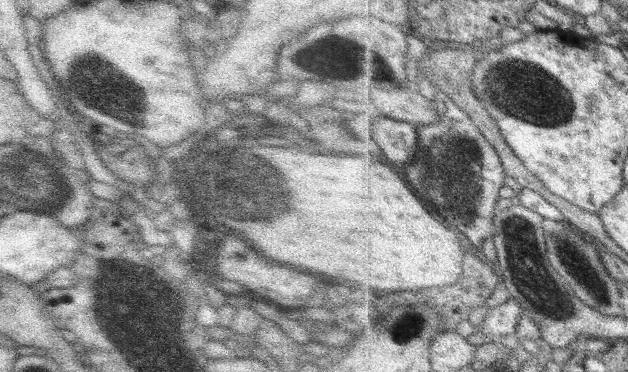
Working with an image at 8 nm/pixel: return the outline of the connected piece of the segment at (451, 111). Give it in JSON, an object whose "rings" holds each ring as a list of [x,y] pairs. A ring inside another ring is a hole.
{"rings":[[[420,74],[419,78],[416,87],[425,98],[435,103],[440,122],[418,127],[421,158],[417,164],[407,168],[409,182],[429,200],[429,204],[433,204],[439,216],[449,220],[449,225],[465,232],[472,249],[478,251],[487,238],[493,238],[496,234],[497,201],[501,198],[499,194],[508,174],[499,151],[481,132],[471,115],[439,86],[435,86],[429,77]]]}

